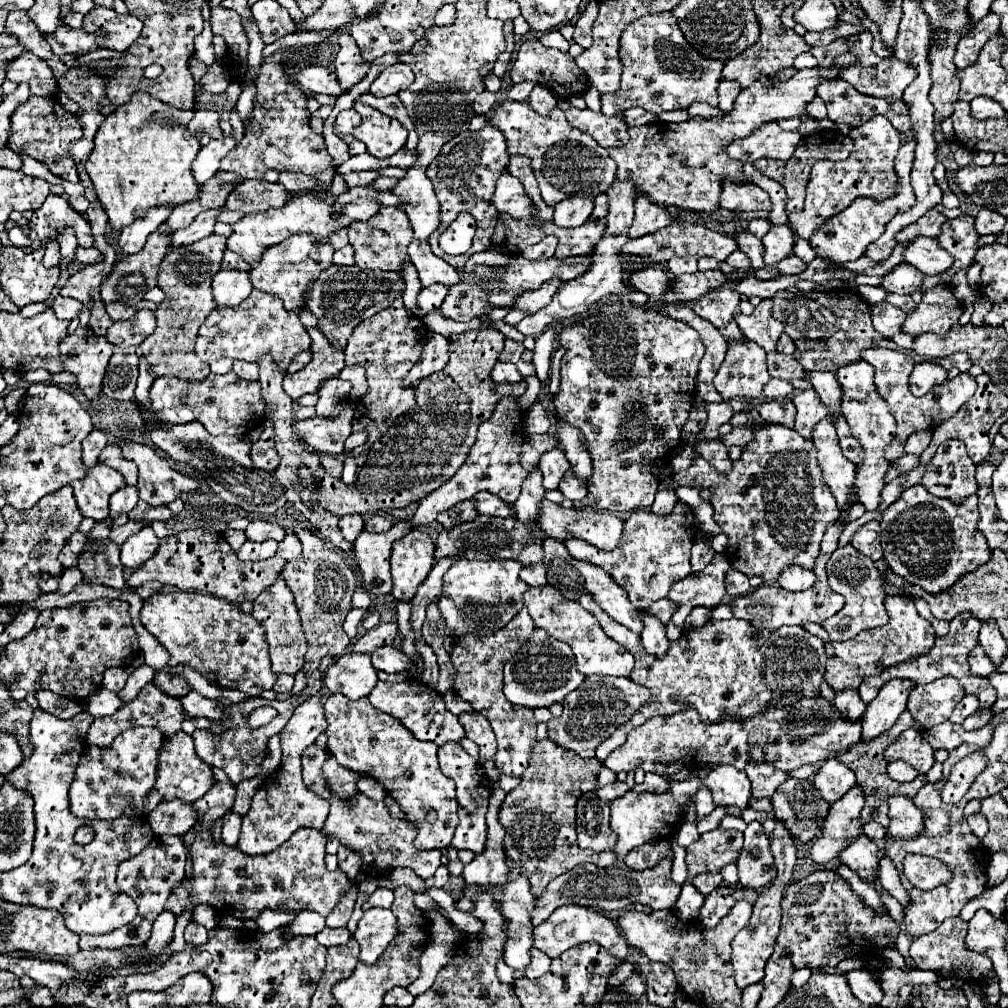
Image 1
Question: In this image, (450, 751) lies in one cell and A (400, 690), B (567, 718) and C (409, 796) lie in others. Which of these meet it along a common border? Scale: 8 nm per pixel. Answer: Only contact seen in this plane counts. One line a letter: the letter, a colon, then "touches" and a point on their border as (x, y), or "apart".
A: touches (448, 742)
B: apart
C: touches (455, 793)

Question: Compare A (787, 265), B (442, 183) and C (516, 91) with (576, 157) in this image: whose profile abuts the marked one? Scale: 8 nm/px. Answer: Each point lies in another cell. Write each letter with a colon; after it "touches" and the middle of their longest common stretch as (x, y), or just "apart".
A: apart
B: touches (502, 135)
C: touches (515, 99)

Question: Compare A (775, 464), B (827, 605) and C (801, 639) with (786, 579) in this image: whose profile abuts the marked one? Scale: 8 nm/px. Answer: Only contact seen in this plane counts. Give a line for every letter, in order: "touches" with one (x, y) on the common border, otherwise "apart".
A: touches (792, 566)
B: touches (798, 591)
C: apart

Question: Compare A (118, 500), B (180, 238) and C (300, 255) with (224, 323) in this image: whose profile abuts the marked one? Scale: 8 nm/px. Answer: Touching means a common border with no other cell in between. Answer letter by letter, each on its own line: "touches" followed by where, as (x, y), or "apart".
A: apart
B: apart
C: touches (278, 297)

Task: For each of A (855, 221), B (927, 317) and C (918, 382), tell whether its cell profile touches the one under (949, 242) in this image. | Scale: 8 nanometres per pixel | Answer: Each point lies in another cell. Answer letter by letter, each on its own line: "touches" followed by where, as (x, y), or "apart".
A: apart
B: touches (936, 285)
C: apart

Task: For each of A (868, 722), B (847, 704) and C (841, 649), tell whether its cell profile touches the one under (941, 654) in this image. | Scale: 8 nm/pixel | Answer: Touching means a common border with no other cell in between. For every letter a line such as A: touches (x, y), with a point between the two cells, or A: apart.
A: touches (888, 681)
B: touches (860, 697)
C: touches (899, 663)

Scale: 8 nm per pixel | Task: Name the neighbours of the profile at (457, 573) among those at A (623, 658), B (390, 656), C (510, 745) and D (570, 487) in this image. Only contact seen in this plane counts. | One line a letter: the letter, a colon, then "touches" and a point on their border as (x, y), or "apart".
A: touches (523, 596)
B: apart
C: touches (491, 633)
D: apart

